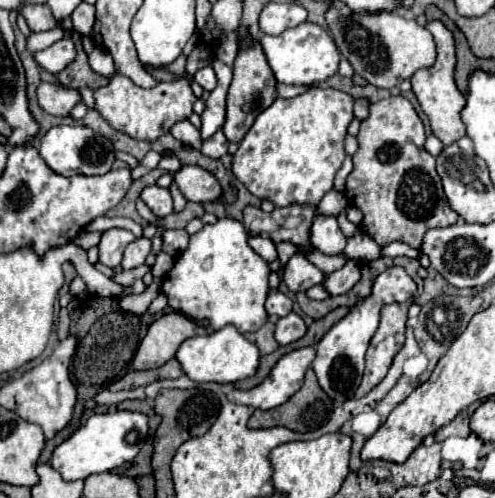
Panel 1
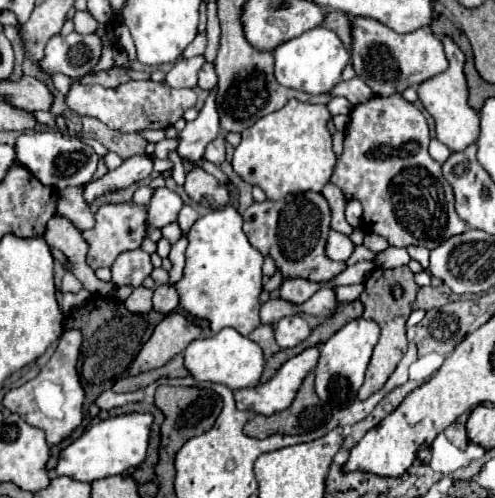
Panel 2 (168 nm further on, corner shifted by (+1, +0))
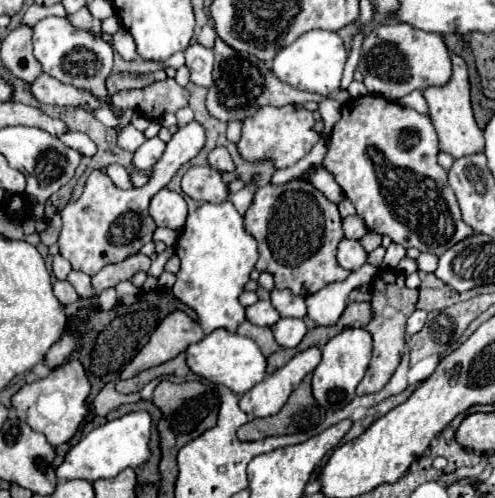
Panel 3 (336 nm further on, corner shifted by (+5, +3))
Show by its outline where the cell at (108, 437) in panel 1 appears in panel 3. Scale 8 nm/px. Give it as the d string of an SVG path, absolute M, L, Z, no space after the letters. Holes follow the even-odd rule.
M131 412L117 420L105 422L103 426L93 428L83 440L79 440L65 456L63 464L55 470L59 480L83 478L95 482L99 478L113 478L125 468L137 468L149 458L149 434L151 434L151 416L149 412Z

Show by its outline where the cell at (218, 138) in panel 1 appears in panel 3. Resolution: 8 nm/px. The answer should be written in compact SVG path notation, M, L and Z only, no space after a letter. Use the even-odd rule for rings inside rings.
M215 148L215 150L211 150L209 152L209 166L211 168L215 168L215 170L227 170L227 172L233 172L235 170L235 166L233 166L233 162L231 162L231 156L229 156L229 152L227 152L227 148Z

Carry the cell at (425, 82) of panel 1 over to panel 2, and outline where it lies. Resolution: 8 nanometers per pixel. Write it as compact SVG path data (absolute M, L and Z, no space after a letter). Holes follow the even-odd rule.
M443 37L443 45L445 45L445 55L449 59L449 69L443 71L441 75L435 75L433 79L427 79L425 83L421 83L417 87L417 93L419 93L419 99L421 99L423 107L435 119L437 139L443 145L447 145L451 151L465 151L465 147L469 147L471 143L477 141L479 115L467 103L469 91L467 91L467 81L465 81L465 75L463 75L465 55L461 53L461 49L449 37Z

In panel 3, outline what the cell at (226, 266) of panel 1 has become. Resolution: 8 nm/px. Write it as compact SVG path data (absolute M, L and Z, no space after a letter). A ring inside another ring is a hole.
M229 200L199 206L187 216L175 254L181 260L177 282L173 284L175 298L197 312L205 334L211 334L217 328L237 332L239 324L245 320L245 306L241 306L239 296L257 264L257 242L245 232L243 216Z

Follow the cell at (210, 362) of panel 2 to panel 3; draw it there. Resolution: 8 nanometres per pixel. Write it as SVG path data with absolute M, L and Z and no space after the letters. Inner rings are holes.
M215 330L209 336L205 336L203 340L191 344L187 348L187 364L189 368L215 384L223 384L227 388L231 388L235 394L245 394L247 390L251 390L255 384L259 384L265 378L265 356L261 354L261 350L257 348L257 344L245 336L233 334L229 330Z

